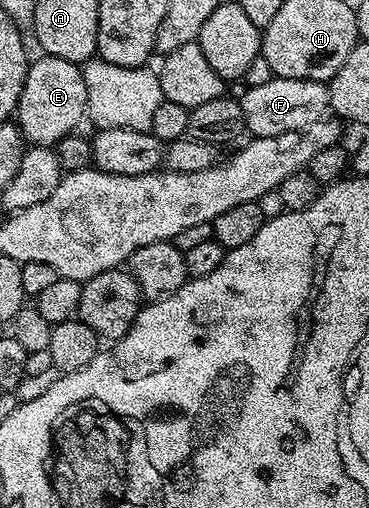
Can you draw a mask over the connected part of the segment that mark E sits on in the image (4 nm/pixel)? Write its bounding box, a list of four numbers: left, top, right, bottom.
[16,54,87,148]

